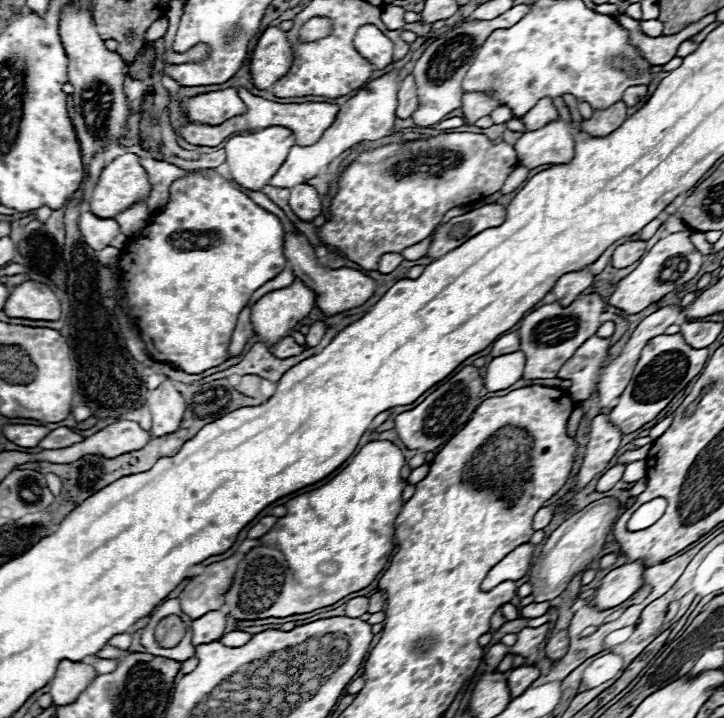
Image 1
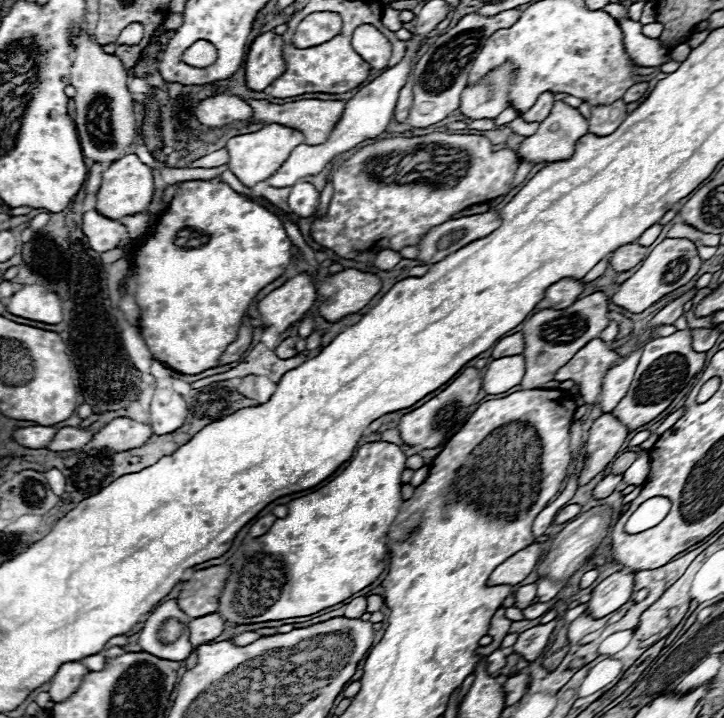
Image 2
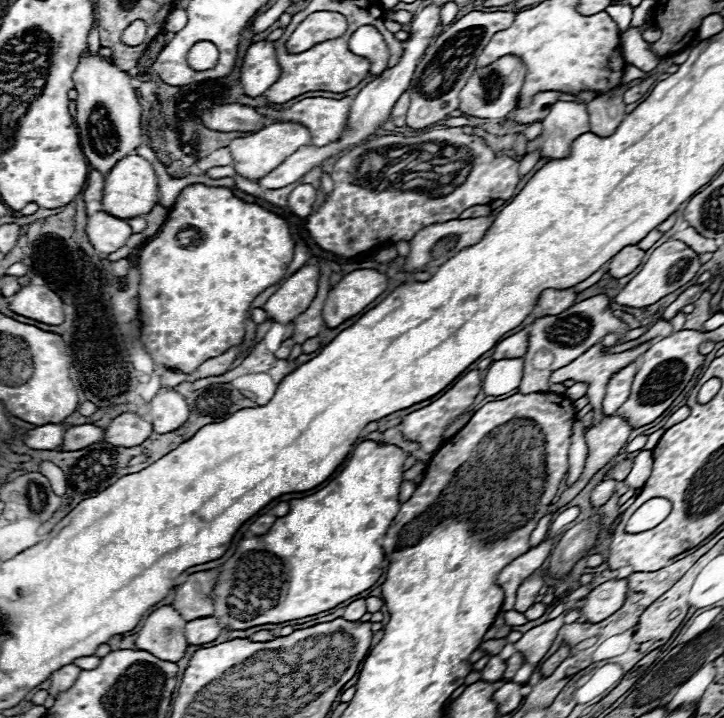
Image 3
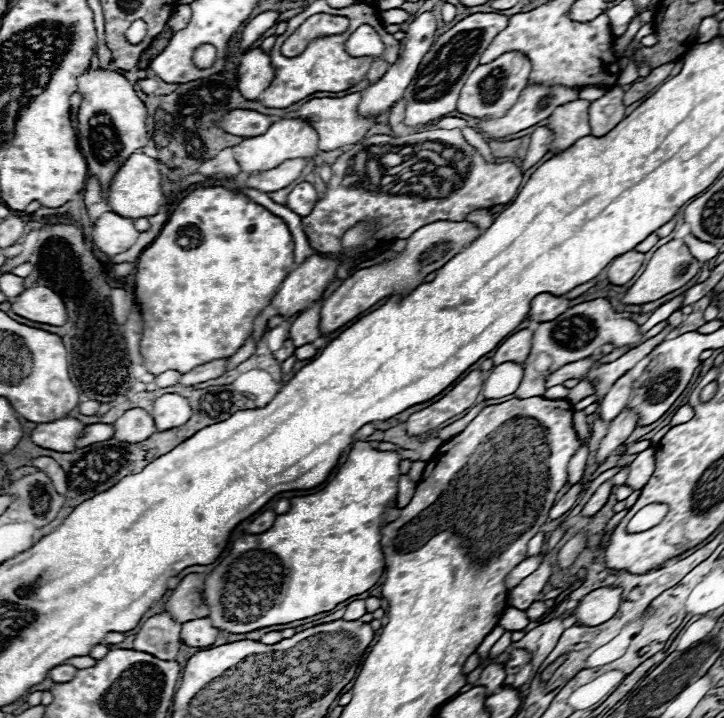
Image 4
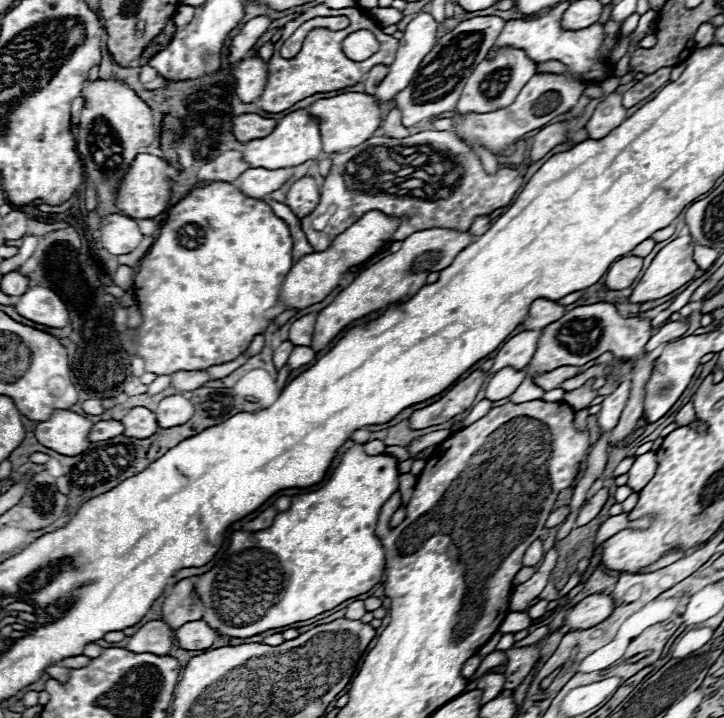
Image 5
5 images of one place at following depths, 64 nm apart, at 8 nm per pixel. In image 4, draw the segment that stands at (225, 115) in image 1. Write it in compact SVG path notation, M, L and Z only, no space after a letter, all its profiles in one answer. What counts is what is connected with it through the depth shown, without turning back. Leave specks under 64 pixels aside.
M232 110L228 112L218 124L226 132L240 136L240 138L252 138L264 134L278 118L274 116L264 116L254 110Z

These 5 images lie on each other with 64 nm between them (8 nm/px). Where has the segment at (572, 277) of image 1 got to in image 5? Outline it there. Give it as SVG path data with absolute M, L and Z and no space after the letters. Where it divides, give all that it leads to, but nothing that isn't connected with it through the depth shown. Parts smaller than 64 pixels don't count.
M534 300L528 312L528 318L522 322L524 330L542 330L548 324L560 320L560 316L564 316L566 308L560 306L558 302L550 302L550 300Z

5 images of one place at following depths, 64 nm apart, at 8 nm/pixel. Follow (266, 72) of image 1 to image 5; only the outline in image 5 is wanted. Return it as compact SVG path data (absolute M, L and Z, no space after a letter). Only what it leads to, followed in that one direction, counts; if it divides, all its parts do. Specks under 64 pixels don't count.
M258 56L254 58L244 58L240 64L236 64L232 72L234 80L234 92L236 96L250 104L254 102L260 92L264 90L264 80L266 80L266 62L262 62Z

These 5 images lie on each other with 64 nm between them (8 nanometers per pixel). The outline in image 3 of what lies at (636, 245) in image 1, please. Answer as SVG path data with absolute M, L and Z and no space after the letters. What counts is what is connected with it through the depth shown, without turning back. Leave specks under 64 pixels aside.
M628 246L624 250L620 250L612 260L610 260L610 270L608 274L614 278L614 280L620 280L628 274L632 274L640 262L644 258L644 250L640 250L638 246Z

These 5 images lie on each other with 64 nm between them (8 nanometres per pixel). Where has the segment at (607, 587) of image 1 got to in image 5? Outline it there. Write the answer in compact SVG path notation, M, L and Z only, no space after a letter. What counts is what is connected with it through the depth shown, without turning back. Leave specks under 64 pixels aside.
M592 594L576 604L564 618L568 630L586 630L606 620L614 610L614 600L606 594Z

